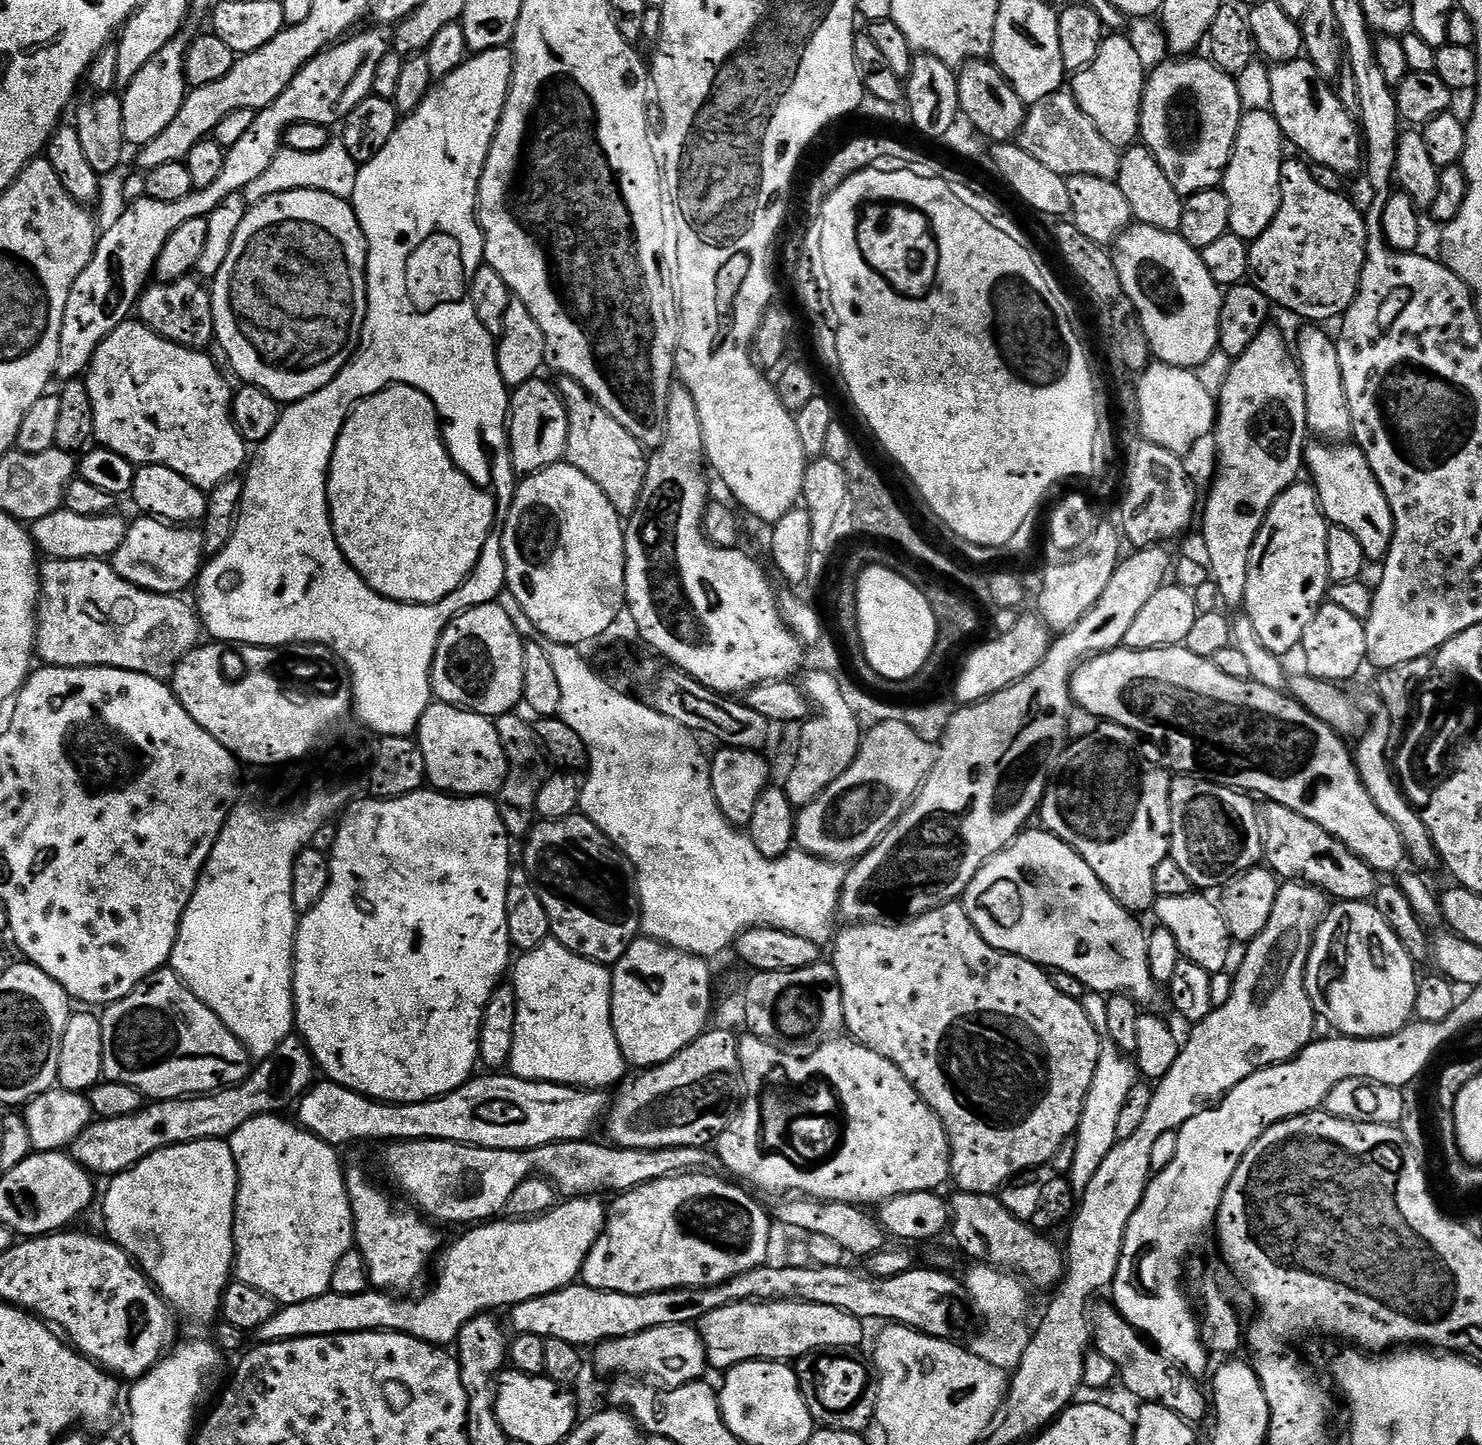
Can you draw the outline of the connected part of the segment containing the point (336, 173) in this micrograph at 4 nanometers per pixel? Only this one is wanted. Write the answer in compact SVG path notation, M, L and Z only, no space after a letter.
M330 142L322 150L313 152L285 147L274 158L274 162L270 162L270 167L256 181L250 182L250 186L244 189L242 195L249 205L254 205L274 194L305 188L334 194L338 198L351 201L359 173L360 165L354 162L354 158L350 158L350 150L346 150L346 146L342 142Z

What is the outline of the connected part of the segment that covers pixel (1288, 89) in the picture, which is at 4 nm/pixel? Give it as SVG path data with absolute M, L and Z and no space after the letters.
M1307 58L1292 60L1289 64L1275 65L1267 73L1271 88L1270 111L1275 116L1278 126L1284 131L1284 139L1293 144L1313 165L1321 164L1334 170L1341 178L1348 178L1362 168L1362 135L1357 121L1350 118L1343 110L1337 89L1318 74L1318 70Z

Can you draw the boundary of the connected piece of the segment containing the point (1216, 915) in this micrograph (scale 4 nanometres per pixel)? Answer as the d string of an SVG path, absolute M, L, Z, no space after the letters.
M1196 890L1188 896L1179 896L1178 898L1157 896L1154 905L1155 923L1159 927L1170 930L1183 959L1202 966L1202 970L1210 973L1223 972L1229 967L1228 951L1234 947L1234 941L1228 935L1228 927L1222 918L1217 901L1215 899L1207 900L1204 896L1207 895Z

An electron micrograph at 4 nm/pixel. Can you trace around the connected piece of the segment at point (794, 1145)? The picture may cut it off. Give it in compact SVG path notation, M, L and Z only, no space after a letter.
M744 1034L744 1036L739 1037L738 1058L740 1059L740 1073L744 1079L744 1087L740 1107L736 1110L736 1117L714 1142L714 1152L719 1163L721 1160L733 1172L731 1175L737 1181L743 1182L745 1185L753 1184L753 1186L748 1185L753 1189L765 1188L768 1192L813 1196L816 1200L833 1200L834 1202L846 1202L857 1206L869 1206L868 1204L872 1203L875 1205L877 1202L883 1202L911 1192L936 1192L940 1190L944 1183L946 1185L949 1183L952 1172L952 1167L949 1166L952 1151L948 1146L948 1136L944 1132L943 1124L932 1113L932 1109L921 1100L920 1095L913 1090L912 1083L902 1074L902 1070L898 1070L898 1066L894 1066L894 1062L882 1058L882 1054L874 1054L874 1050L856 1043L851 1038L840 1039L833 1038L820 1045L822 1058L816 1058L816 1051L808 1055L808 1064L810 1064L808 1072L784 1072L780 1068L782 1052L779 1048L775 1048L774 1045L768 1044L762 1038L751 1034Z

